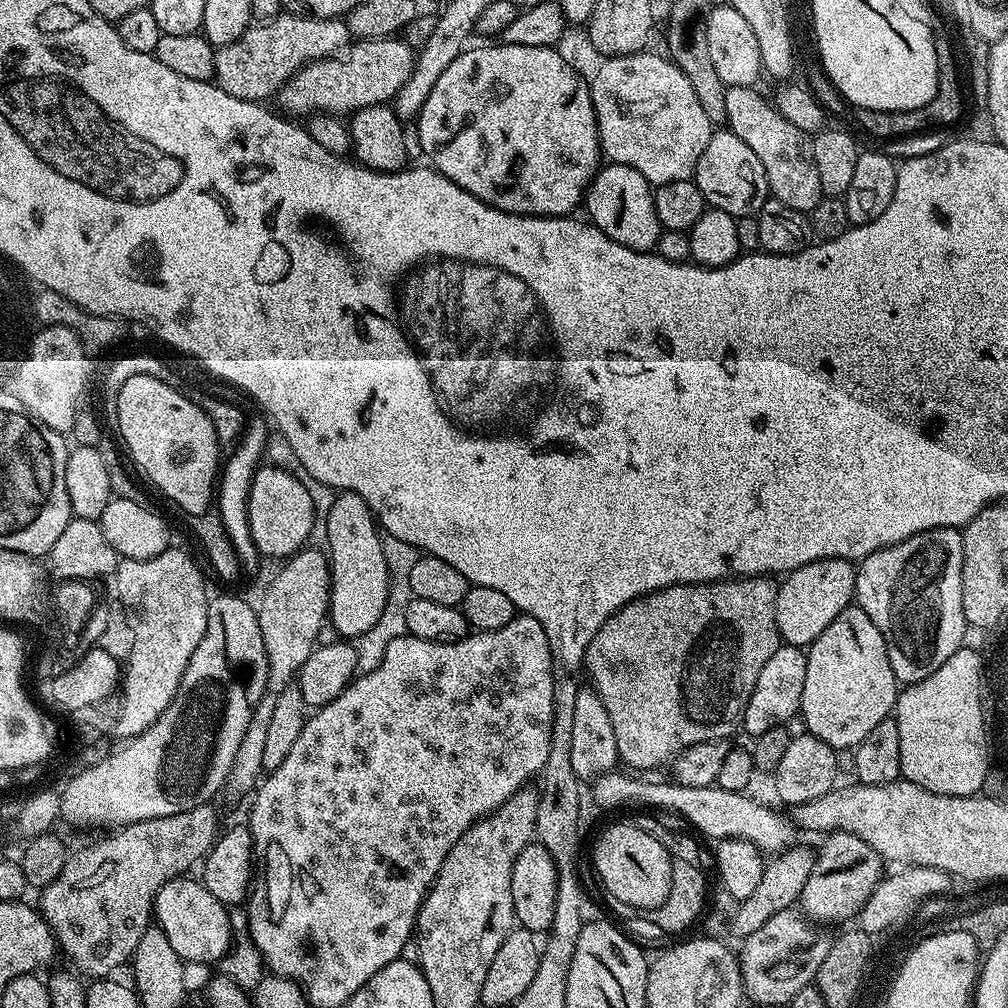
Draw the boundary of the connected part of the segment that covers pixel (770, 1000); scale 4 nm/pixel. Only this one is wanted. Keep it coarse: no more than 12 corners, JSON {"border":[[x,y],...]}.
{"border":[[787,908],[743,937],[744,995],[791,1005],[832,940]]}

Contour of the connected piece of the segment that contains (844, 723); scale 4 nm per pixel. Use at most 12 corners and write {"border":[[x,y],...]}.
{"border":[[850,606],[807,649],[807,735],[856,749],[893,715],[878,626]]}

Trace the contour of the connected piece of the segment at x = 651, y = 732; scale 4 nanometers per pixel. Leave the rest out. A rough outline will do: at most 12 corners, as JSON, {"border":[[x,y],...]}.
{"border":[[775,579],[619,608],[583,671],[623,763],[741,727]]}

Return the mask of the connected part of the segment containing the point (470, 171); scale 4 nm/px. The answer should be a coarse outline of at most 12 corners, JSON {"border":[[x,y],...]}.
{"border":[[555,47],[461,52],[422,106],[427,163],[519,216],[602,167]]}

